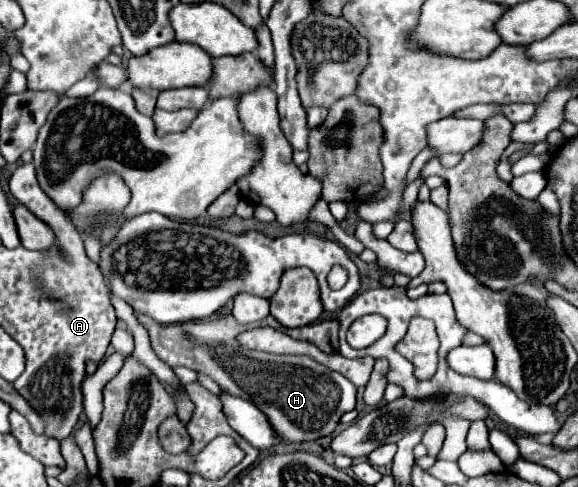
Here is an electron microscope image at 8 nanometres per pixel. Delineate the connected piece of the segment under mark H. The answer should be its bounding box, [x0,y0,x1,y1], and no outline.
[135,313,347,441]

